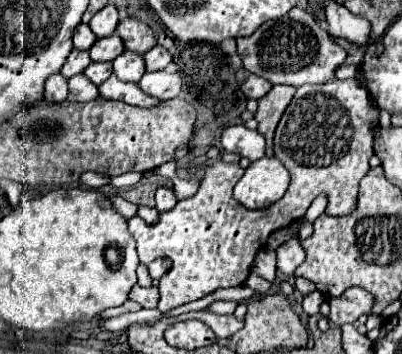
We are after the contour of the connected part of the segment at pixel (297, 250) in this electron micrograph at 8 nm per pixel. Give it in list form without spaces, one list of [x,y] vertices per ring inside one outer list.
[[[297,237],[285,241],[277,249],[277,269],[287,277],[293,277],[293,271],[303,263],[303,259],[305,259],[305,251],[301,249]]]

